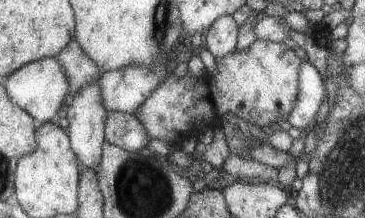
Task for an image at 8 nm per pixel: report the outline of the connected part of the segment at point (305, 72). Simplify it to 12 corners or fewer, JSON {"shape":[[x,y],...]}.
{"shape":[[308,61],[300,63],[294,108],[286,120],[302,132],[314,116],[326,90]]}

